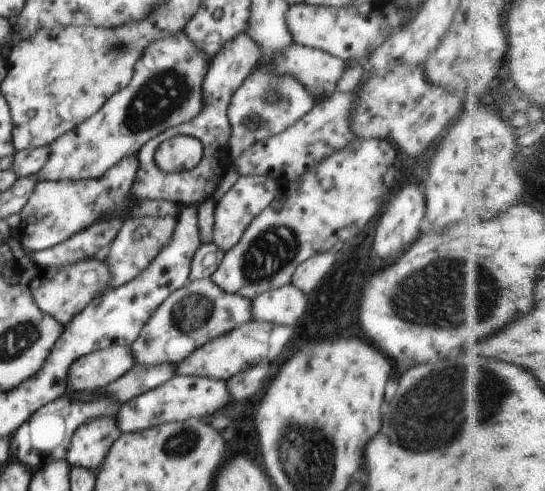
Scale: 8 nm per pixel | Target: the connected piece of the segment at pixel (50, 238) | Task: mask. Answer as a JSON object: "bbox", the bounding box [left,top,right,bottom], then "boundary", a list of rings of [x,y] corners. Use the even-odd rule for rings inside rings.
{"bbox":[19,155,179,248],"boundary":[[[136,155],[124,158],[106,170],[104,176],[88,180],[56,180],[39,181],[28,198],[24,208],[19,212],[21,220],[24,220],[28,228],[28,244],[40,246],[40,248],[52,247],[66,238],[92,226],[98,220],[104,220],[106,216],[122,216],[124,220],[134,216],[177,216],[179,205],[170,200],[144,200],[138,202],[132,198],[130,188],[134,186],[138,172],[138,158]]]}

